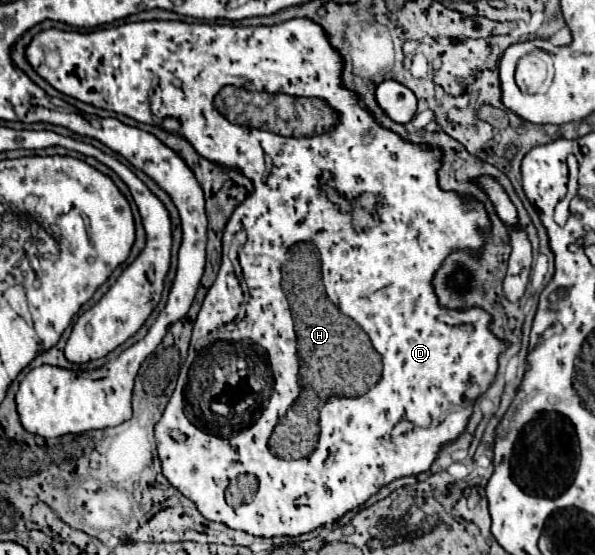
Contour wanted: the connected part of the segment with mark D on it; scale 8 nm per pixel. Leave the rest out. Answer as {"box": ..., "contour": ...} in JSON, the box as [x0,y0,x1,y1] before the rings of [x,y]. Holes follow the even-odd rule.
{"box":[26,17,508,537],"contour":[[[302,17],[272,27],[140,21],[90,33],[48,29],[32,39],[26,49],[26,57],[38,75],[42,75],[54,89],[84,103],[160,127],[164,127],[162,123],[166,119],[178,119],[180,127],[170,129],[172,133],[186,137],[192,147],[208,161],[230,169],[240,169],[254,183],[254,193],[236,207],[236,213],[230,215],[224,227],[222,265],[214,285],[206,293],[192,331],[190,345],[194,347],[194,355],[188,355],[178,387],[170,397],[162,419],[156,423],[162,473],[172,487],[194,501],[202,517],[258,537],[310,533],[364,505],[374,493],[380,491],[380,487],[388,485],[390,481],[428,471],[438,457],[438,451],[464,433],[472,415],[472,405],[496,379],[498,357],[504,353],[504,349],[508,349],[508,343],[500,341],[488,329],[492,317],[488,317],[484,309],[466,309],[464,313],[440,309],[436,293],[432,293],[432,273],[436,273],[440,261],[444,261],[444,257],[454,250],[471,249],[475,253],[479,252],[484,245],[483,234],[492,225],[490,217],[478,199],[470,197],[468,201],[462,201],[456,191],[440,189],[438,169],[442,167],[442,149],[428,143],[410,143],[398,133],[380,127],[374,115],[362,107],[358,93],[342,85],[344,61],[330,45],[328,33],[324,33],[318,23]],[[48,51],[56,51],[60,55],[60,65],[56,69],[50,69],[44,61]],[[176,79],[182,79],[182,89],[172,85]],[[224,85],[244,85],[246,89],[288,93],[296,97],[320,97],[340,113],[340,123],[324,135],[306,139],[282,137],[270,131],[242,127],[230,123],[214,105],[214,97],[224,89]],[[324,171],[331,172],[329,186],[337,188],[345,199],[353,200],[360,193],[382,195],[382,205],[378,207],[380,225],[356,231],[350,217],[353,213],[338,211],[338,207],[332,205],[326,191],[320,187],[318,179]],[[298,241],[310,241],[318,247],[322,255],[322,279],[330,301],[368,333],[374,349],[382,355],[384,371],[382,381],[362,397],[330,397],[326,403],[322,403],[320,439],[318,433],[304,435],[304,431],[298,431],[298,427],[290,425],[290,449],[274,449],[272,455],[268,449],[270,433],[302,391],[298,385],[294,320],[289,302],[280,287],[286,253]],[[220,381],[258,381],[258,385],[254,383],[248,389],[246,401],[250,409],[240,413],[242,419],[230,421],[230,413],[224,413],[222,417],[210,417],[214,411],[212,405],[206,403],[206,397],[216,399],[214,387]]]}

